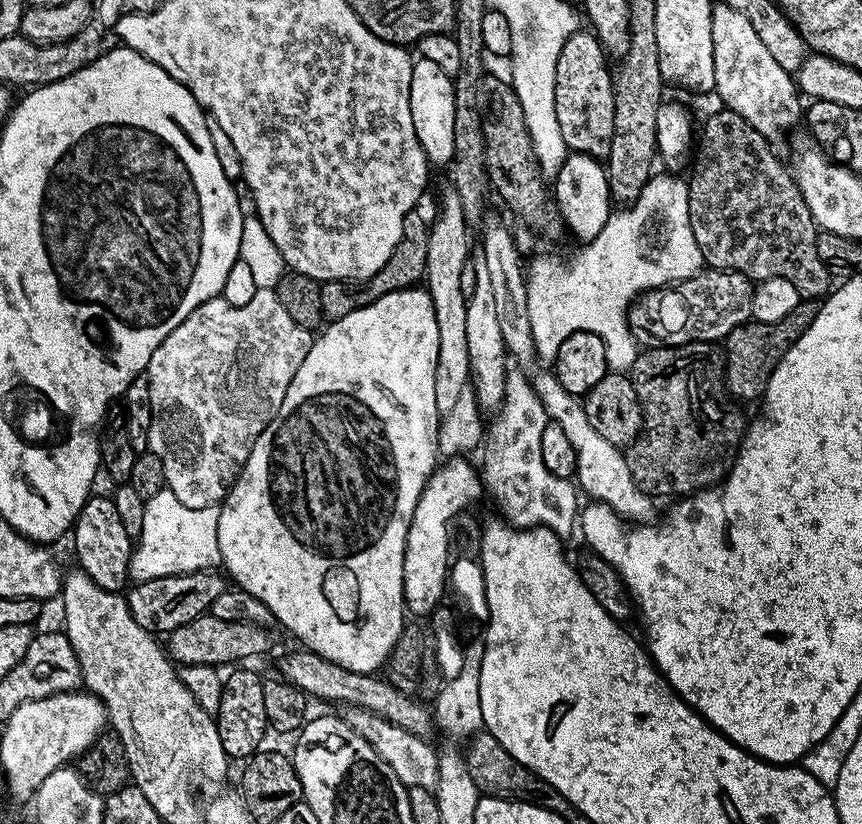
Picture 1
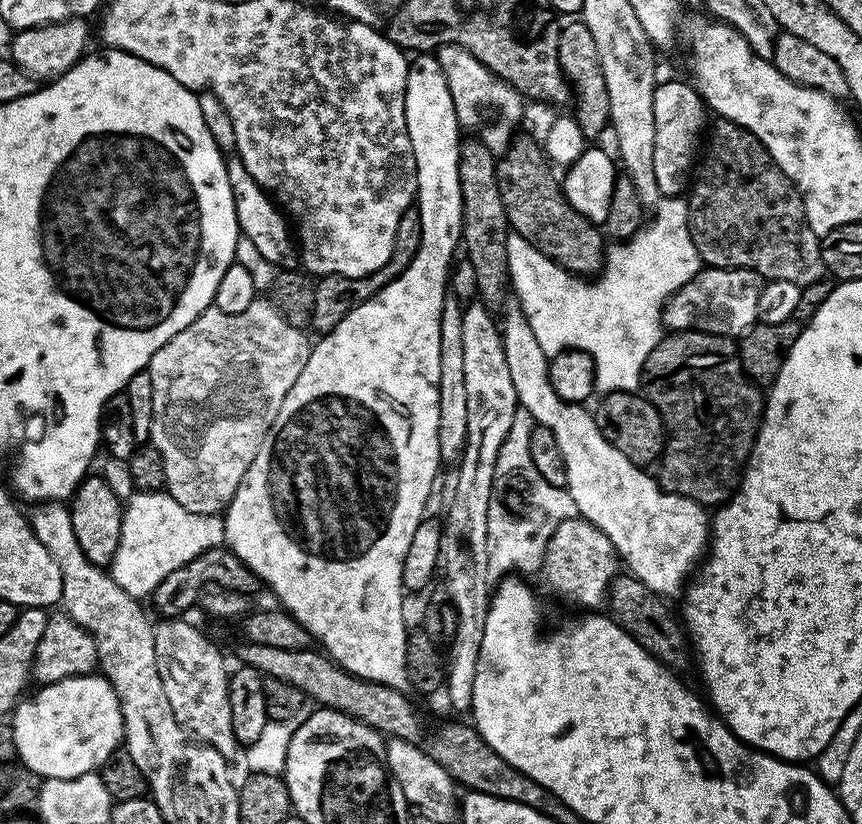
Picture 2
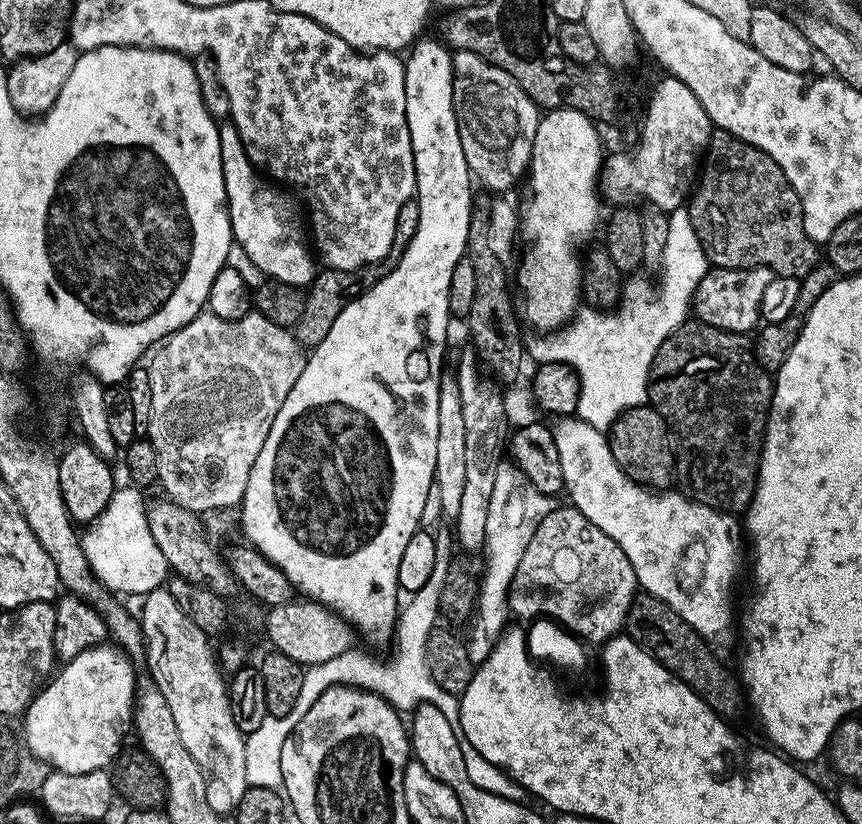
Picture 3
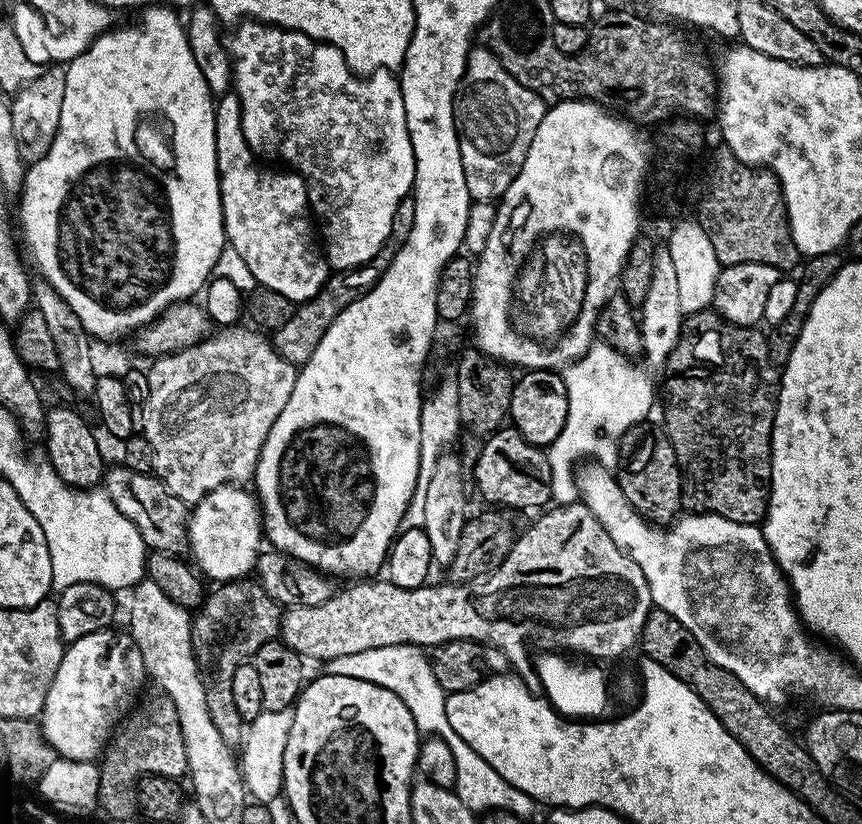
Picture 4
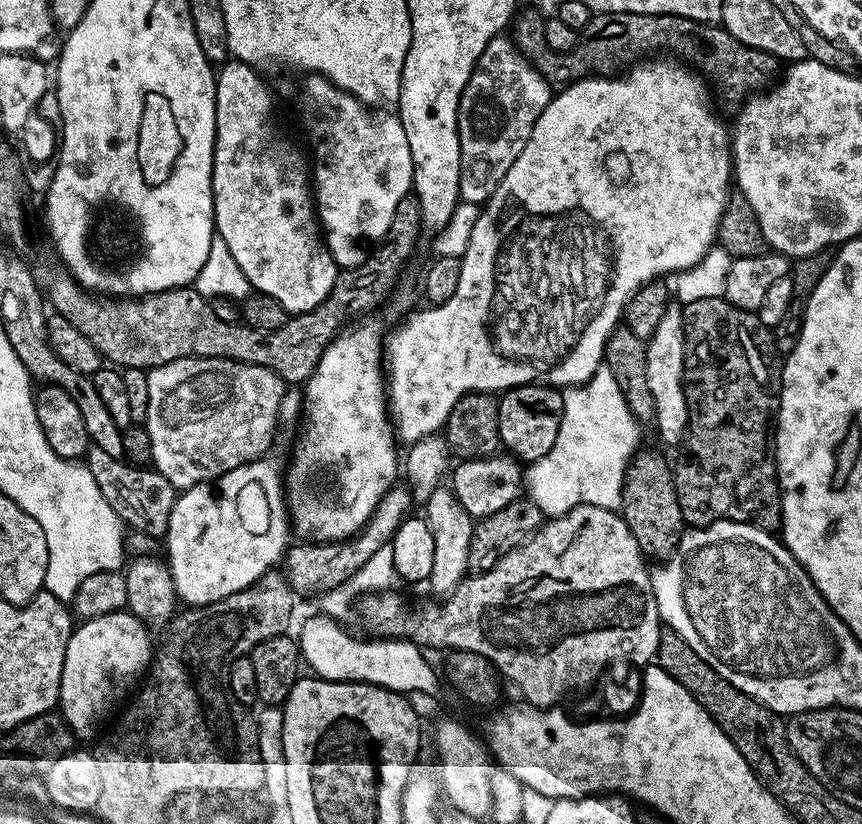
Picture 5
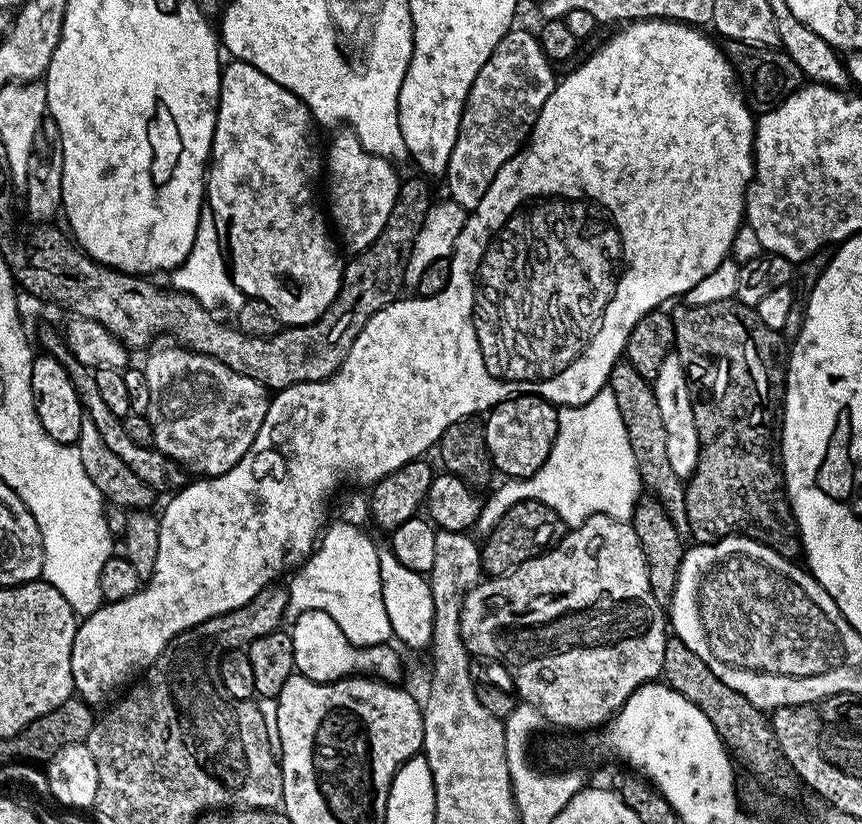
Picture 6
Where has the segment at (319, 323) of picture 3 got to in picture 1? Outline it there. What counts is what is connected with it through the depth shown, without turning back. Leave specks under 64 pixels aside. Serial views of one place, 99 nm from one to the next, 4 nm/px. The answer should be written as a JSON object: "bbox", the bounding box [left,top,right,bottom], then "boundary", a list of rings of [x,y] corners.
{"bbox":[320,210,429,321],"boundary":[[[414,210],[410,214],[406,214],[406,218],[402,222],[402,238],[398,242],[398,246],[394,246],[394,254],[390,254],[386,266],[382,266],[382,270],[378,270],[378,274],[374,274],[369,280],[363,282],[323,281],[320,284],[320,290],[322,314],[325,321],[341,320],[346,318],[346,314],[350,314],[359,308],[365,308],[366,305],[373,304],[375,300],[386,294],[417,287],[423,281],[424,271],[426,270],[429,227],[429,221],[427,219],[424,221],[424,216],[420,213],[420,210]]]}

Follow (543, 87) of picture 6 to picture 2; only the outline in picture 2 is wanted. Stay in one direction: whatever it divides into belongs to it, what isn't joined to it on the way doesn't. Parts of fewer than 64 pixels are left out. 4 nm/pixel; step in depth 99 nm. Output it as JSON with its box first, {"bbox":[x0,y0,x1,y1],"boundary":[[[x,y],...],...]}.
{"bbox":[434,44,525,154],"boundary":[[[447,44],[437,48],[434,55],[442,66],[442,74],[446,74],[448,79],[450,98],[454,102],[456,121],[461,129],[484,143],[492,153],[503,154],[517,135],[516,127],[524,116],[525,101],[520,93],[515,92],[505,80],[498,78],[462,46]]]}

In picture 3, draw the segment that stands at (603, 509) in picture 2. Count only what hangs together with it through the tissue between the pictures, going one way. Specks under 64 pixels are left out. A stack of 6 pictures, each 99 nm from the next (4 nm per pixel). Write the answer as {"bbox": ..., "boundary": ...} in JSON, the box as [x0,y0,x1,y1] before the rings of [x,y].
{"bbox":[552,419,742,642],"boundary":[[[557,419],[552,433],[558,446],[558,458],[562,458],[564,492],[572,499],[569,500],[571,507],[577,508],[589,522],[598,526],[598,530],[618,542],[622,554],[626,554],[626,558],[630,558],[630,566],[634,566],[637,585],[647,595],[666,602],[670,610],[677,612],[699,636],[709,642],[724,640],[734,632],[732,587],[740,572],[740,540],[742,544],[742,528],[737,517],[725,515],[721,509],[711,508],[708,504],[700,504],[676,490],[651,491],[640,487],[614,460],[609,437],[582,419]]]}

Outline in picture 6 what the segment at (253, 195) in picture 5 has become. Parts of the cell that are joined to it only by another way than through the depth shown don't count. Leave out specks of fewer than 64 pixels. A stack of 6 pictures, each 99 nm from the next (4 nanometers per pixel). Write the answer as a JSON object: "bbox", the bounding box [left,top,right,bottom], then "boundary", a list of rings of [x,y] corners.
{"bbox":[206,59,344,326],"boundary":[[[229,59],[223,65],[220,74],[220,105],[216,108],[216,133],[212,139],[210,167],[206,172],[206,208],[214,218],[221,241],[226,245],[226,260],[230,265],[232,281],[235,282],[236,288],[244,293],[245,297],[260,299],[268,303],[275,310],[281,325],[284,326],[309,324],[317,320],[334,302],[344,278],[344,264],[339,254],[336,253],[337,241],[330,231],[330,224],[325,213],[323,216],[319,206],[316,205],[316,196],[311,188],[312,179],[319,172],[321,175],[322,172],[322,144],[320,148],[319,142],[316,141],[315,127],[317,128],[317,125],[314,123],[312,111],[293,92],[286,90],[278,82],[274,82],[274,78],[266,78],[262,70],[258,70],[253,64],[248,64],[244,60]]]}

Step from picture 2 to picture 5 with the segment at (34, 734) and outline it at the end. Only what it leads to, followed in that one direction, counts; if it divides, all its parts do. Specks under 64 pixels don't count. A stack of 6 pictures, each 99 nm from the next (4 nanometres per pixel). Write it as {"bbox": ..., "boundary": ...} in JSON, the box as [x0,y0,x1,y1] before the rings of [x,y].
{"bbox":[58,610,154,739],"boundary":[[[128,610],[102,614],[73,627],[72,637],[66,646],[66,662],[62,666],[58,705],[59,715],[72,728],[73,737],[90,739],[96,727],[107,718],[116,700],[122,699],[128,691],[131,693],[147,673],[154,659],[154,644],[152,648],[148,629],[145,621]]]}

